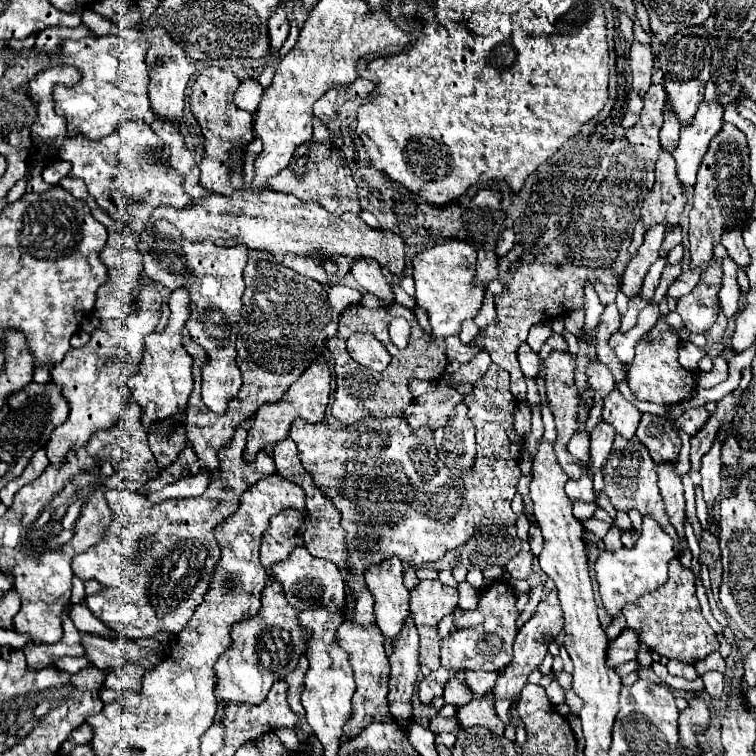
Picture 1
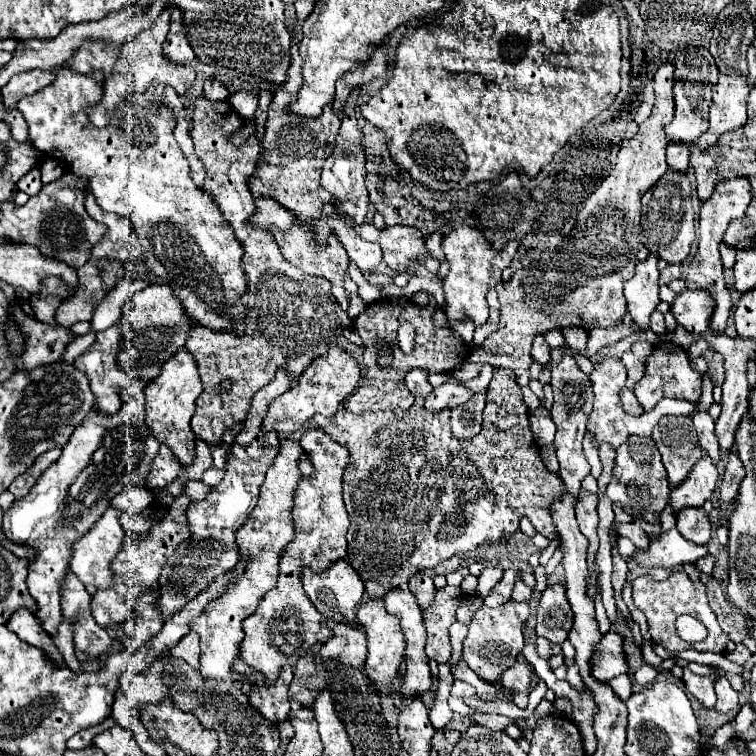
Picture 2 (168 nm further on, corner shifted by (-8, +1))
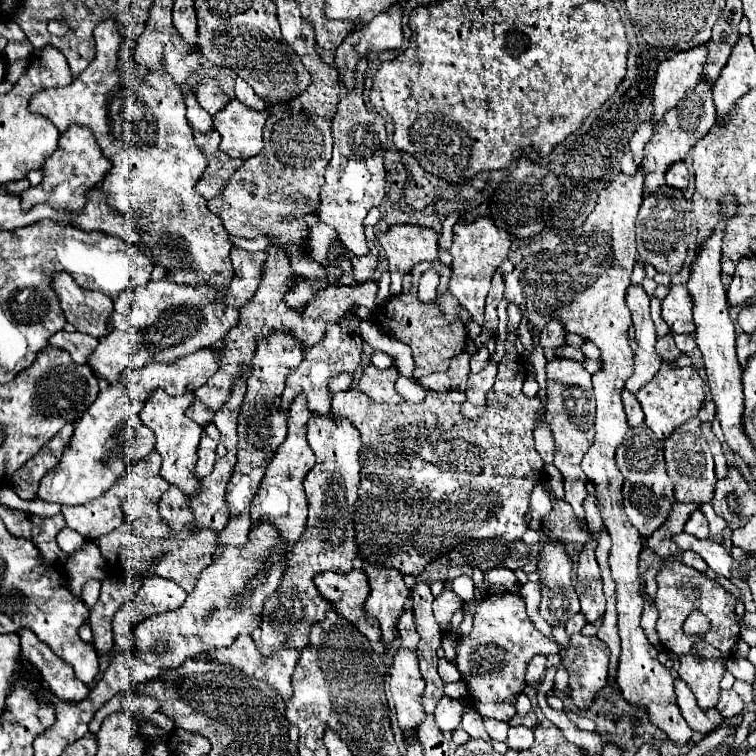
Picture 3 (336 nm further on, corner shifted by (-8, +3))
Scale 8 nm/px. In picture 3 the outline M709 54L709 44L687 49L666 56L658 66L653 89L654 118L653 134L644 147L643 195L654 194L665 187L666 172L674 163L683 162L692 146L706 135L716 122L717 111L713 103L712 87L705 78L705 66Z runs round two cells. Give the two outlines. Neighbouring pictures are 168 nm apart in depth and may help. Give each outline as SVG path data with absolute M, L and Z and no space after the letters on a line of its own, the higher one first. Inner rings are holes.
M702 44L664 57L658 66L653 89L655 123L661 122L666 111L675 107L689 89L701 83L708 54L709 44Z
M704 77L701 83L686 92L686 96L678 101L678 104L671 110L666 111L661 122L653 124L653 134L644 147L644 160L641 161L643 171L643 195L654 194L665 187L666 172L674 163L683 162L686 154L691 152L692 146L706 135L716 122L717 111L713 103L713 84L710 84Z

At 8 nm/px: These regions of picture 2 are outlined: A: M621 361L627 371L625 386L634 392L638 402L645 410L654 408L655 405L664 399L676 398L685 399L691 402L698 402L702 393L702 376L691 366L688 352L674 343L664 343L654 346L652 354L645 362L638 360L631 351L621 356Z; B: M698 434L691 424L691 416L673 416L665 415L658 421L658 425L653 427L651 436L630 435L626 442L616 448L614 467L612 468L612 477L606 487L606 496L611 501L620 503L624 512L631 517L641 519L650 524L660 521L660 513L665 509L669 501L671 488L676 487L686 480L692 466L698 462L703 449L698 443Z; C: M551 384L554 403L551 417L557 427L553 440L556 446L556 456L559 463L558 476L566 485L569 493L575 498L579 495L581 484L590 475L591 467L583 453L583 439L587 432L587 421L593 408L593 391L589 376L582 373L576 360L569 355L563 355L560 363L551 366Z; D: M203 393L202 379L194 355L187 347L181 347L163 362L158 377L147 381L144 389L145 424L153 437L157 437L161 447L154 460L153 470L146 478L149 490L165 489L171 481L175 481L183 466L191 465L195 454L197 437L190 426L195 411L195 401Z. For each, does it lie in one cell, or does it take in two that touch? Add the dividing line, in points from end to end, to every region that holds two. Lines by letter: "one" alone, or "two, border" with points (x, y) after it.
A: two, border (645, 362), (644, 372), (637, 380), (633, 389)
B: two, border (651, 436), (657, 446), (670, 488)
C: one
D: two, border (161, 444), (165, 444), (183, 465)

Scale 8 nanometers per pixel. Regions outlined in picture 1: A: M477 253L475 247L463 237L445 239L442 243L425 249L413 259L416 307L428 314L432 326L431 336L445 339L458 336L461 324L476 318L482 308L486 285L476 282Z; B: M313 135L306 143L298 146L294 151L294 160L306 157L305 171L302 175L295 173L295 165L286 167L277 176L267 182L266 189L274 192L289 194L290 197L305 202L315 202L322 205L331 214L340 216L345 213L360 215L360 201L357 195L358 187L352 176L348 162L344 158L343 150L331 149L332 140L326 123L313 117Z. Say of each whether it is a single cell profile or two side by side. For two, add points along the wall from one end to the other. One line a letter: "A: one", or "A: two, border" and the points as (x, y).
A: one
B: one

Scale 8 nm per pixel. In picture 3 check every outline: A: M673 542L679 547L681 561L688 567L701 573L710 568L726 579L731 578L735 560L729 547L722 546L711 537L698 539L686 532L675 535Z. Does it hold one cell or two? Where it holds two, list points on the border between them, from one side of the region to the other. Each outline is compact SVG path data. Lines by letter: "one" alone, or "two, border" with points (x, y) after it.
A: two, border (681, 552), (683, 550), (695, 552), (709, 567)

